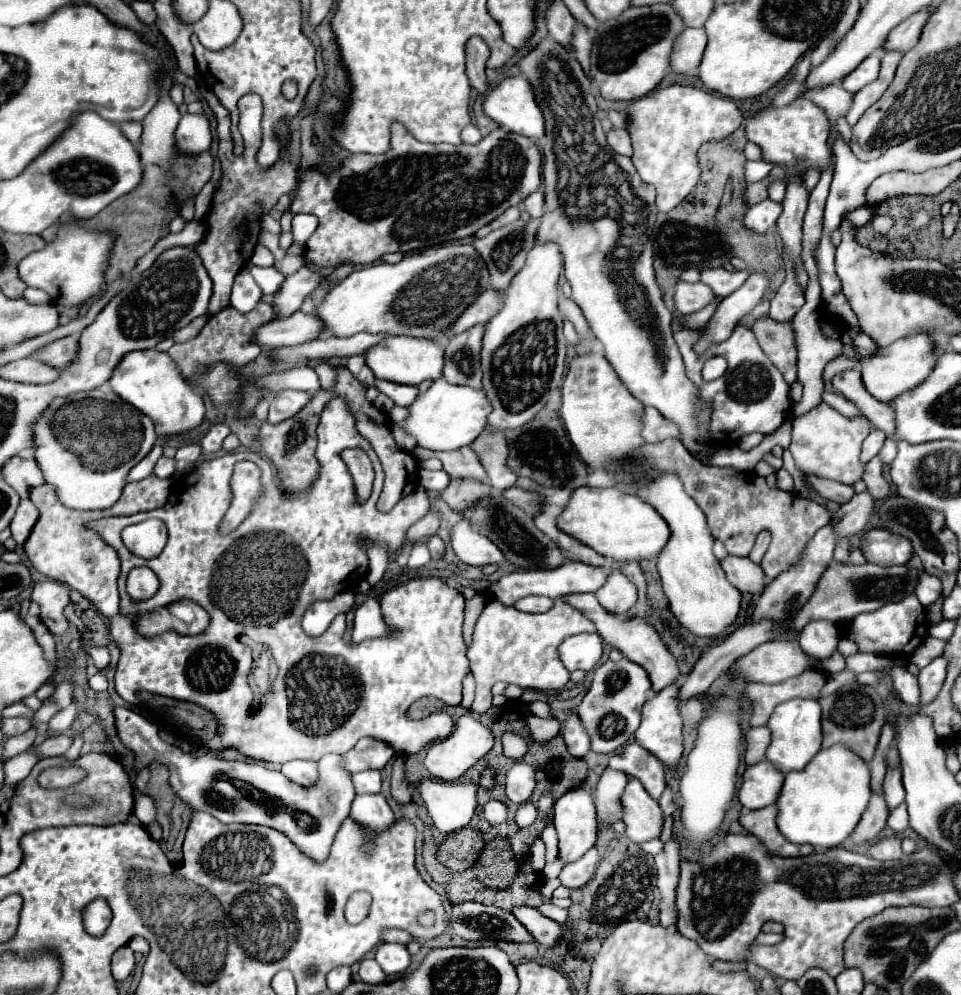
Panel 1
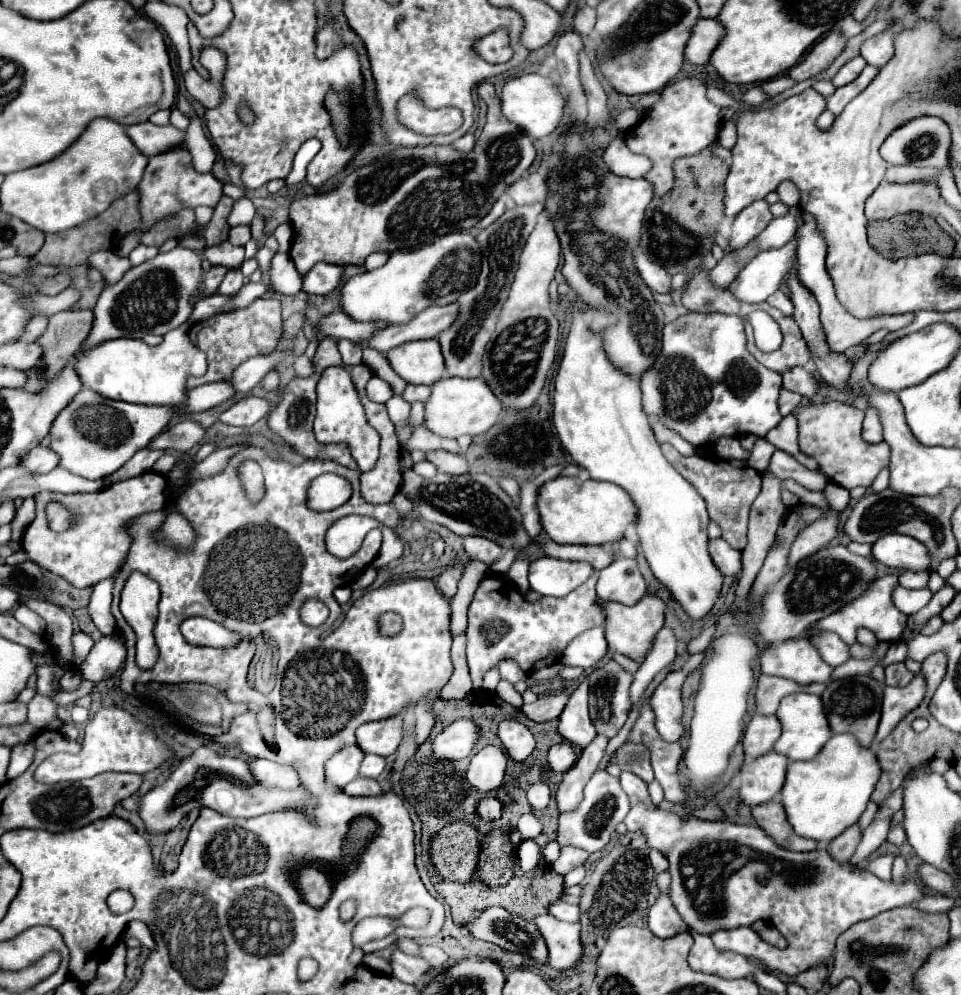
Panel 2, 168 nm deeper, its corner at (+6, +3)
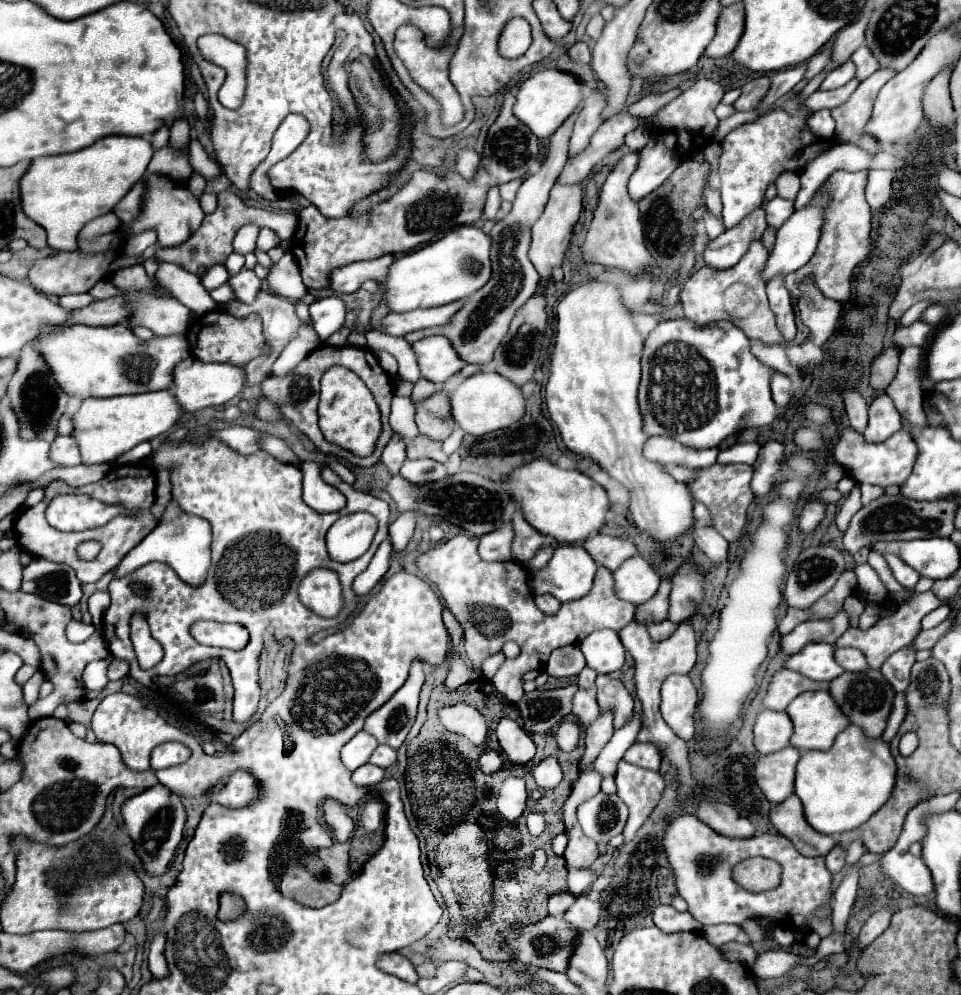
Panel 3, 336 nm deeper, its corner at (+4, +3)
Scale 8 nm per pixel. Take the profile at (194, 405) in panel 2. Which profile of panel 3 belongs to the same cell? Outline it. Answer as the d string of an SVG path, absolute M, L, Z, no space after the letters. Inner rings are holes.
M167 390L133 396L87 398L83 400L79 412L73 416L73 436L79 444L83 464L113 464L121 454L131 450L133 446L169 432L179 422L181 414L181 406Z

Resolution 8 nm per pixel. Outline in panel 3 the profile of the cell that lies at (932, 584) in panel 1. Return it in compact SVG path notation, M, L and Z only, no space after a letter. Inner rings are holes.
M885 554L885 560L887 560L887 564L889 564L889 568L891 568L893 576L895 576L895 580L897 580L901 586L913 588L913 586L917 584L919 574L917 574L911 566L907 566L901 558L897 558L895 554Z

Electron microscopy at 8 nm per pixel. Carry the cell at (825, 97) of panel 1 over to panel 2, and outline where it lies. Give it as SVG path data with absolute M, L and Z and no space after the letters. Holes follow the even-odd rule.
M754 86L747 90L742 97L743 102L747 102L750 105L758 105L772 97L765 94L759 86Z

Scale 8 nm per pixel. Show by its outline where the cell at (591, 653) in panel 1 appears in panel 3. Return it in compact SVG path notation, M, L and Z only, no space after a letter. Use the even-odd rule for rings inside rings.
M597 630L581 640L579 646L587 666L597 670L597 674L611 674L625 662L625 648L613 630Z

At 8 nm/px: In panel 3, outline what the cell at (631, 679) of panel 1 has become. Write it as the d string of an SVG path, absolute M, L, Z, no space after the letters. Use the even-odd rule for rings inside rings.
M599 676L597 688L597 700L601 710L611 710L615 714L615 728L625 726L633 718L633 698L625 690L623 682L611 676Z

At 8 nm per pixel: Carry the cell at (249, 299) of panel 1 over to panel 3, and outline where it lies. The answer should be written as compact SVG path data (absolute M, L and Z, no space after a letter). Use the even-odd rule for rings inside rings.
M289 252L273 266L273 270L267 276L267 282L271 284L271 290L275 294L281 294L291 300L299 300L309 294L309 288L303 286L303 282L301 282L297 260Z

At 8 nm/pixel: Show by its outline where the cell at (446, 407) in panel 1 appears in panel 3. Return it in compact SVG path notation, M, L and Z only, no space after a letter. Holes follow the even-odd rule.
M477 372L469 376L463 384L459 384L451 394L451 412L455 422L473 436L483 436L487 432L495 432L501 428L509 428L513 422L525 416L525 396L519 386L513 386L507 378L501 378L497 372Z

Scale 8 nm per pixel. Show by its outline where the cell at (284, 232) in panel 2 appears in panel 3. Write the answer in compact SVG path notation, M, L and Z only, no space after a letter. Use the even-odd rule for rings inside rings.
M261 228L259 238L257 238L257 250L267 252L267 250L275 248L275 246L277 246L277 238L279 238L279 236L277 236L273 230L269 230L269 228Z

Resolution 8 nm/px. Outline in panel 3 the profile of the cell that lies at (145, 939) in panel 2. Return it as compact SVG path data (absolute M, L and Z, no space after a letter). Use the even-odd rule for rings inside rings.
M157 934L149 948L149 970L151 970L153 978L165 978L169 974L163 950L165 950L165 936Z

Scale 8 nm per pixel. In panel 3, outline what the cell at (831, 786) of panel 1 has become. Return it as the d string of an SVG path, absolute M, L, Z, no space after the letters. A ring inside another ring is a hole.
M847 726L835 740L835 744L829 750L811 750L805 752L797 764L797 778L795 778L795 794L801 798L805 808L807 822L823 834L841 834L847 830L853 830L867 822L887 800L895 786L895 774L897 764L891 756L889 742L883 742L881 738L869 738L859 726Z

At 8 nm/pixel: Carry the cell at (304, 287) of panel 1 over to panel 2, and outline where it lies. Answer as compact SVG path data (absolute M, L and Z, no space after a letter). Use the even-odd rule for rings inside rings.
M327 262L315 264L311 272L303 274L303 292L329 294L333 288L337 288L341 272L343 266L331 266Z

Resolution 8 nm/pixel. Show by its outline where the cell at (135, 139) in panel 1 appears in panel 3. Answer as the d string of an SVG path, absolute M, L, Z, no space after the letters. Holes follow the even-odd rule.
M163 146L159 152L155 152L153 160L147 166L147 172L165 176L173 182L187 182L189 176L193 174L193 168L189 164L187 150L177 152L177 150L171 150L169 146Z

